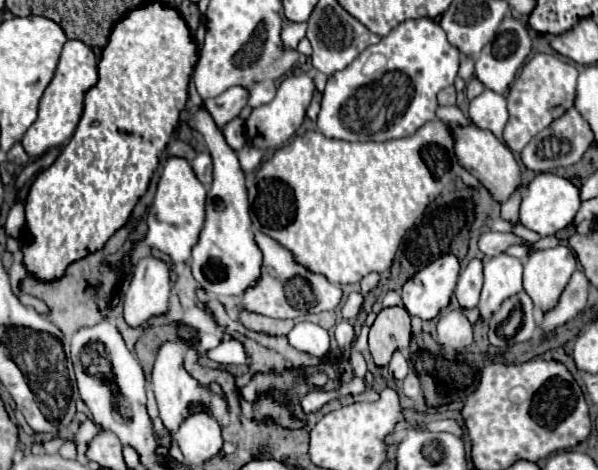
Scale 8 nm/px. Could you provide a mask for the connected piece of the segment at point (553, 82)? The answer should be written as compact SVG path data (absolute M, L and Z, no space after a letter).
M537 53L533 59L525 63L519 77L509 87L507 95L509 121L503 131L503 141L513 153L519 153L531 137L535 137L539 131L549 127L557 117L561 117L569 107L573 107L577 75L579 73L573 63L561 61L545 53Z

